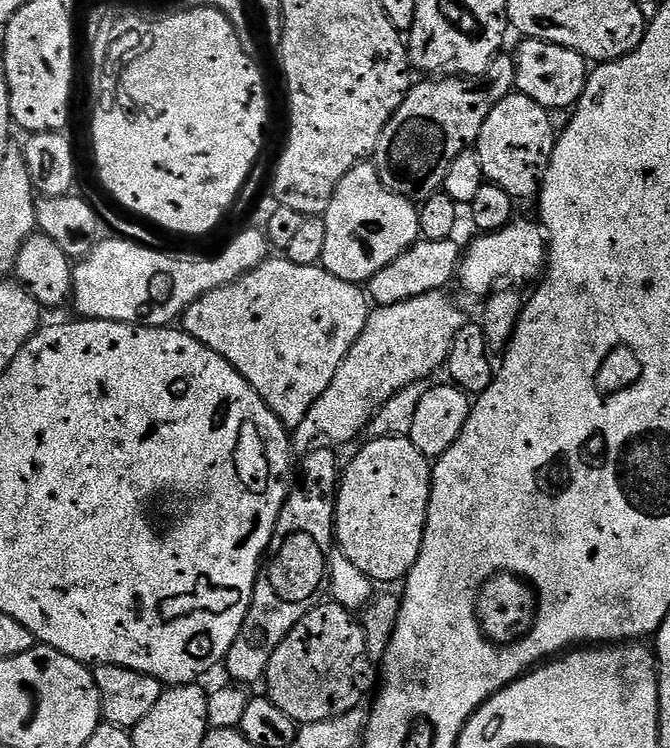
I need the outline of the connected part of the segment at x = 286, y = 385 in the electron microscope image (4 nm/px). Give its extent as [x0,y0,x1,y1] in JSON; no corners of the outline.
[182,258,370,430]

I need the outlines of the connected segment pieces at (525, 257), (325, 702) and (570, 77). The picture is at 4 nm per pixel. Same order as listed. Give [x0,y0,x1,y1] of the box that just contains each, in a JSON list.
[[458,219,548,298],[266,602,374,726],[514,38,590,109]]

